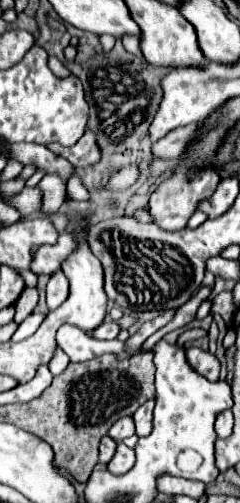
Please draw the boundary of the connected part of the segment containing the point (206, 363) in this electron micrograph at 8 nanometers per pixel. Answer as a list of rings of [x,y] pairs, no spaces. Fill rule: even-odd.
[[[191,347],[191,349],[187,349],[187,359],[189,359],[189,365],[193,365],[203,377],[207,377],[209,381],[219,381],[221,367],[219,367],[219,361],[215,355],[211,355],[209,351]]]

